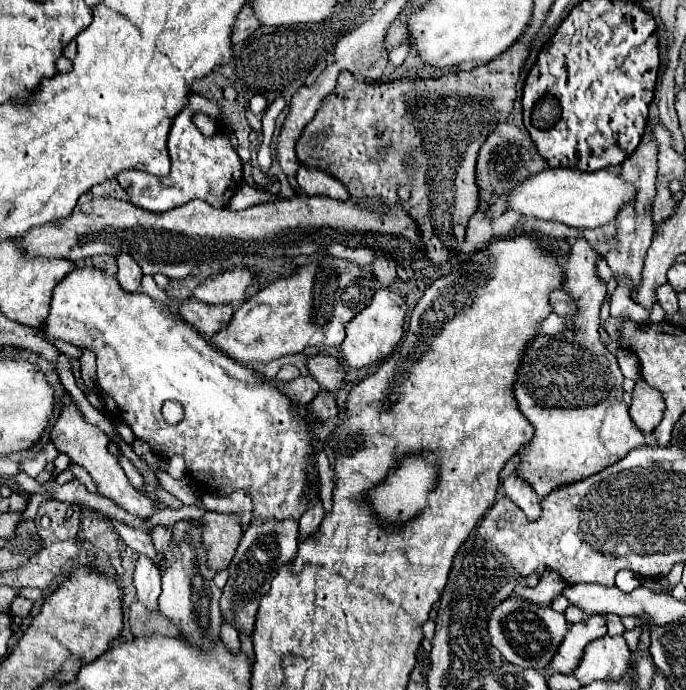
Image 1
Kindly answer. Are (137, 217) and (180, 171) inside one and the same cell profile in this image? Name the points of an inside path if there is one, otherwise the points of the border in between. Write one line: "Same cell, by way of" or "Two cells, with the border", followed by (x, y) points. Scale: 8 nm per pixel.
Two cells, with the border (129, 201), (135, 206), (139, 206), (139, 208), (158, 213), (167, 212), (167, 210), (172, 210), (194, 199), (204, 200), (215, 208), (227, 207)

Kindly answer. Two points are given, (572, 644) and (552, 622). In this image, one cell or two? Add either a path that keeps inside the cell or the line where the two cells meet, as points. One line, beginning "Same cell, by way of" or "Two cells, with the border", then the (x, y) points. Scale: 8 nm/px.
Two cells, with the border (542, 671), (551, 664), (551, 660), (555, 657), (561, 642), (563, 642), (563, 638), (565, 638), (565, 634), (570, 630), (570, 625)

